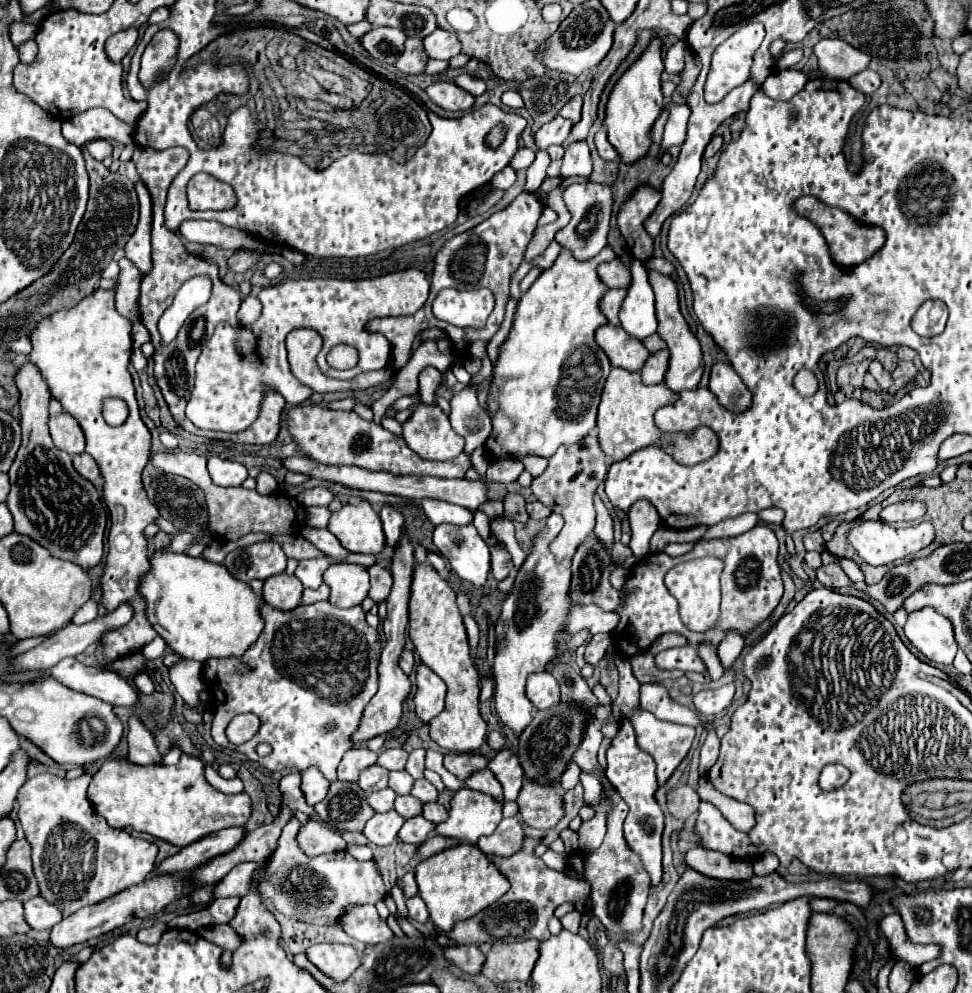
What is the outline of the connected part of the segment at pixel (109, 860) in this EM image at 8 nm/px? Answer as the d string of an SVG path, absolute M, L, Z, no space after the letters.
M88 772L76 780L38 774L20 788L16 798L20 806L18 820L32 846L32 866L40 896L50 904L60 904L62 916L70 916L88 904L102 902L108 894L146 880L156 866L158 848L152 842L134 838L126 830L110 828L96 814L86 800L90 778Z

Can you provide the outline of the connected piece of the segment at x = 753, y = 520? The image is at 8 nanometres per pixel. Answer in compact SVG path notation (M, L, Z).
M740 514L734 518L724 518L722 522L708 526L706 534L700 540L714 540L714 538L726 538L726 536L740 536L742 532L754 528L758 524L756 514Z

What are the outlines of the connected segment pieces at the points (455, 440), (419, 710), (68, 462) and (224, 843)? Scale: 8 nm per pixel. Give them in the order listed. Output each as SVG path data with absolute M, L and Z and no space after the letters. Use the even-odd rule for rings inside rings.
M418 402L416 406L412 406L410 418L402 424L402 436L404 436L406 444L426 460L450 460L450 458L458 456L464 446L462 436L458 436L454 432L454 428L450 426L448 414L440 406L424 404L424 402Z
M420 666L416 672L416 716L424 723L429 724L434 716L438 716L445 706L447 686L440 682L438 676L432 674L426 666Z
M30 362L24 364L16 374L16 386L20 390L22 446L8 472L12 488L6 500L6 506L14 516L14 530L30 536L52 556L90 570L100 564L104 554L106 508L98 490L74 470L72 456L58 450L52 442L48 428L50 392L38 374L38 368Z
M226 828L226 830L218 830L186 848L180 850L180 854L166 858L164 862L160 862L160 866L154 870L158 874L162 874L162 870L186 870L186 868L198 868L206 862L210 862L216 856L228 854L232 852L242 838L246 836L246 828Z

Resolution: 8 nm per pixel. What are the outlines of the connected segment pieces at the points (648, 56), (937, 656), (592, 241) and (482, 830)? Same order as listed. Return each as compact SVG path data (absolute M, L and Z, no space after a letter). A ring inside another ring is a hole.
M652 34L652 40L646 46L646 50L618 78L618 82L614 84L614 88L608 96L608 102L606 102L604 128L608 132L610 144L618 150L620 160L626 164L642 158L652 146L650 128L652 128L654 120L660 116L662 106L664 106L664 96L660 92L660 74L664 72L662 46L664 46L664 42L656 34Z
M920 608L908 614L904 624L906 638L932 662L952 664L956 656L956 640L952 622L934 608Z
M596 182L570 184L564 190L564 202L572 214L572 220L568 226L564 226L562 230L556 232L556 242L564 250L570 250L576 260L590 260L606 246L606 236L608 236L608 228L610 228L610 212L612 212L610 186L596 184Z
M460 788L452 802L450 814L444 822L436 824L436 834L456 842L476 844L482 836L490 836L502 820L502 804L486 794Z

